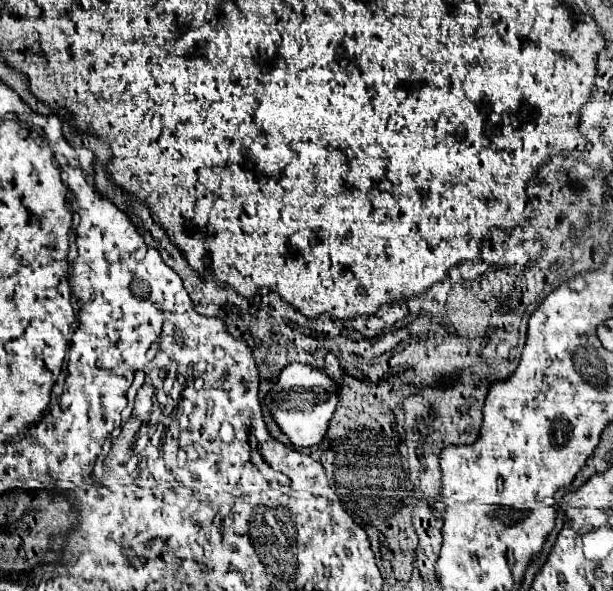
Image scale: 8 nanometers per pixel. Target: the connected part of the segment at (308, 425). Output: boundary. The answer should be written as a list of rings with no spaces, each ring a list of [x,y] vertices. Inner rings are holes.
[[[293,362],[281,370],[277,384],[273,384],[265,396],[265,404],[271,410],[271,416],[279,430],[291,440],[297,450],[301,450],[319,444],[327,434],[329,418],[333,416],[339,400],[339,396],[335,396],[335,390],[335,382],[323,370]]]

